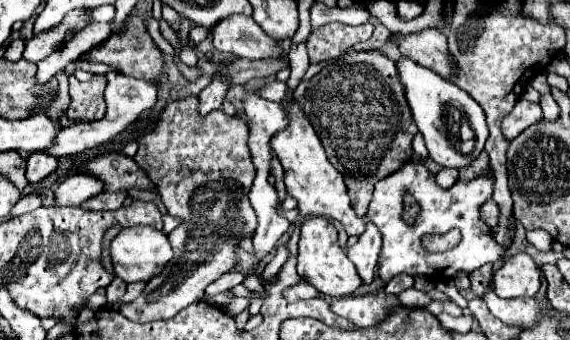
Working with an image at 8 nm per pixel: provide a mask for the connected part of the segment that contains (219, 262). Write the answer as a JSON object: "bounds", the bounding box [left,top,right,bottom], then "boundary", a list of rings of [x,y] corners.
{"bounds":[120,98,256,322],"boundary":[[[198,98],[174,100],[166,106],[160,120],[146,132],[140,134],[138,152],[134,156],[136,164],[146,170],[152,182],[158,188],[158,194],[168,208],[168,214],[180,216],[184,222],[176,230],[170,232],[170,244],[174,250],[172,262],[164,268],[160,276],[150,280],[142,294],[120,308],[120,312],[132,322],[154,322],[154,320],[168,320],[178,314],[182,308],[198,302],[204,296],[204,288],[218,280],[222,274],[232,270],[236,264],[236,248],[242,236],[252,236],[256,230],[256,214],[248,202],[248,188],[256,176],[256,168],[252,164],[252,156],[248,156],[248,124],[244,118],[226,116],[222,110],[210,112],[204,120],[196,110]]]}

